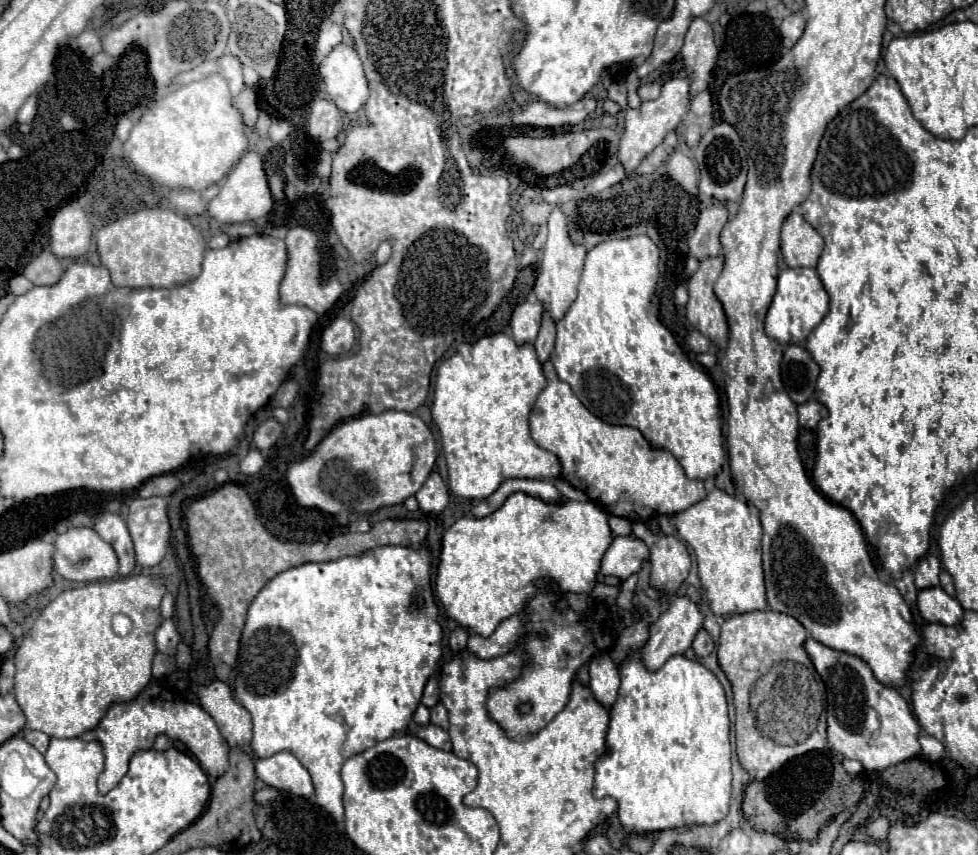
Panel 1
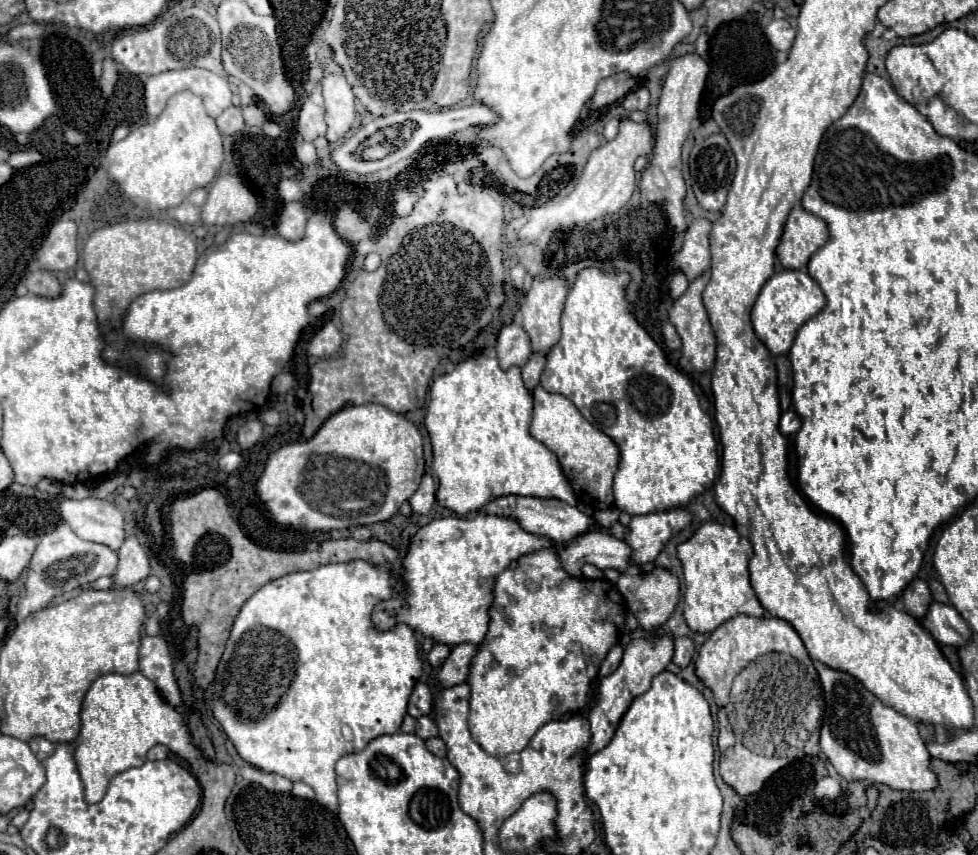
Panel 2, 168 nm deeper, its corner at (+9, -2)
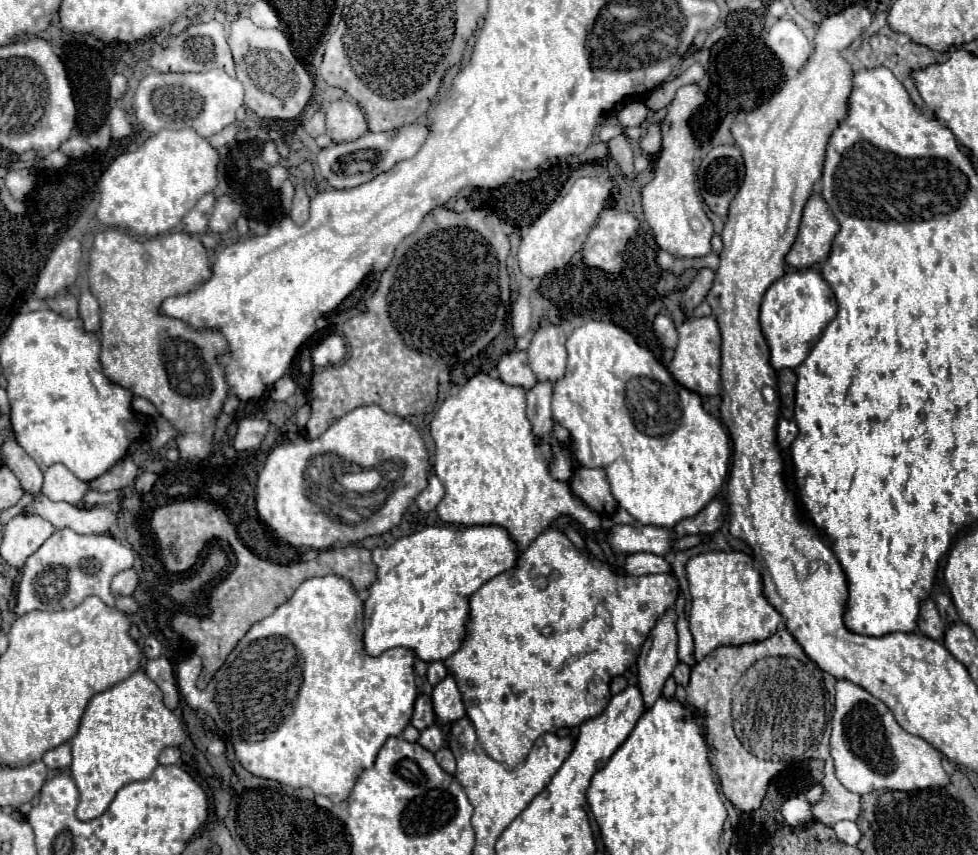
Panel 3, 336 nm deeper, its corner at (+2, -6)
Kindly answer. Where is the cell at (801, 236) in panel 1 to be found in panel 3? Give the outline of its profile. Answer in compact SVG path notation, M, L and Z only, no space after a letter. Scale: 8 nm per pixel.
M813 194L805 204L797 240L785 256L785 262L799 270L819 264L823 258L827 258L837 232L839 224L835 216L829 212L823 198Z

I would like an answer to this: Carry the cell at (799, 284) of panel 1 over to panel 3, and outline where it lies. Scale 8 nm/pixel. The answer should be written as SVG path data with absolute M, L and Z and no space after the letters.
M795 270L773 282L765 292L761 304L761 328L771 350L771 366L775 370L799 366L799 362L807 358L807 350L811 350L811 346L825 330L827 322L835 318L835 314L835 296L819 272Z

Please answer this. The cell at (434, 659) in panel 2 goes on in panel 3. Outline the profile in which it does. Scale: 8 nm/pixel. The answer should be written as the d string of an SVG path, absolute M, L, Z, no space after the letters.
M431 662L431 664L429 664L427 678L429 678L429 682L431 682L433 686L435 686L437 682L441 682L445 676L447 676L447 668L445 668L443 662Z

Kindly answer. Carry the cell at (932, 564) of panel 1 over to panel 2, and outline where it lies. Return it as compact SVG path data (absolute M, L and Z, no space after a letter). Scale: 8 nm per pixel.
M914 578L908 588L904 590L904 596L902 596L902 604L904 604L904 610L908 614L912 614L914 618L922 620L924 614L928 612L928 606L932 602L932 596L930 596L930 590L926 586L924 580L920 578Z

